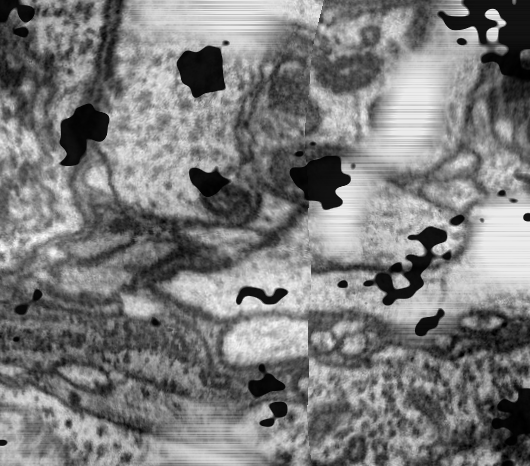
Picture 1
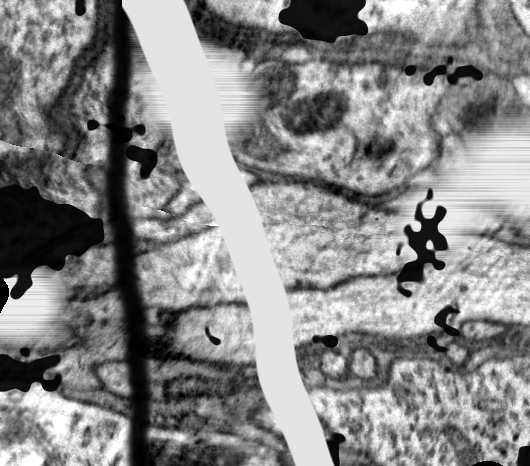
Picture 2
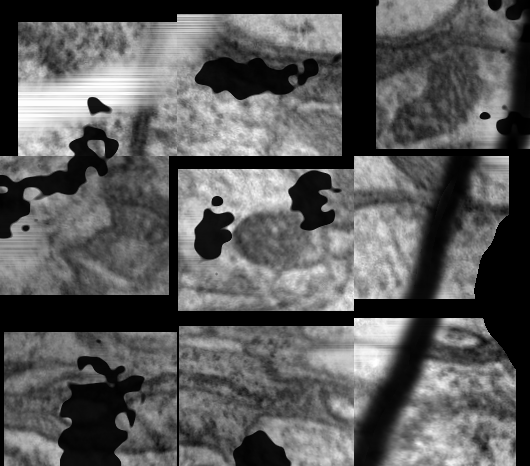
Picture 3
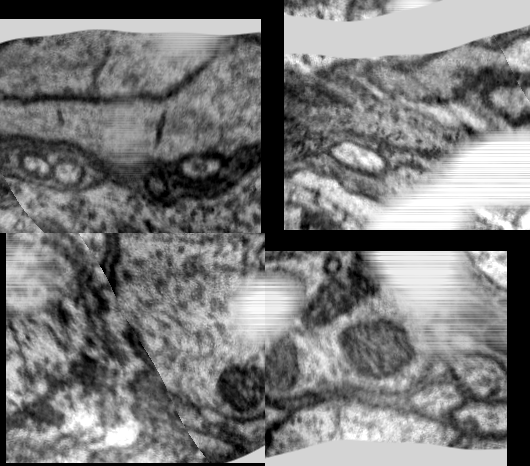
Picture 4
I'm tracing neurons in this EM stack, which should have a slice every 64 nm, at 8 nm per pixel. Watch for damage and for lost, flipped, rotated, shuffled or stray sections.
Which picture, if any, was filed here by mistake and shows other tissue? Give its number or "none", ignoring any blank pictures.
none

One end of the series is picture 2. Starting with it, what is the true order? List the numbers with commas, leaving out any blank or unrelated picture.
2, 1, 4, 3

